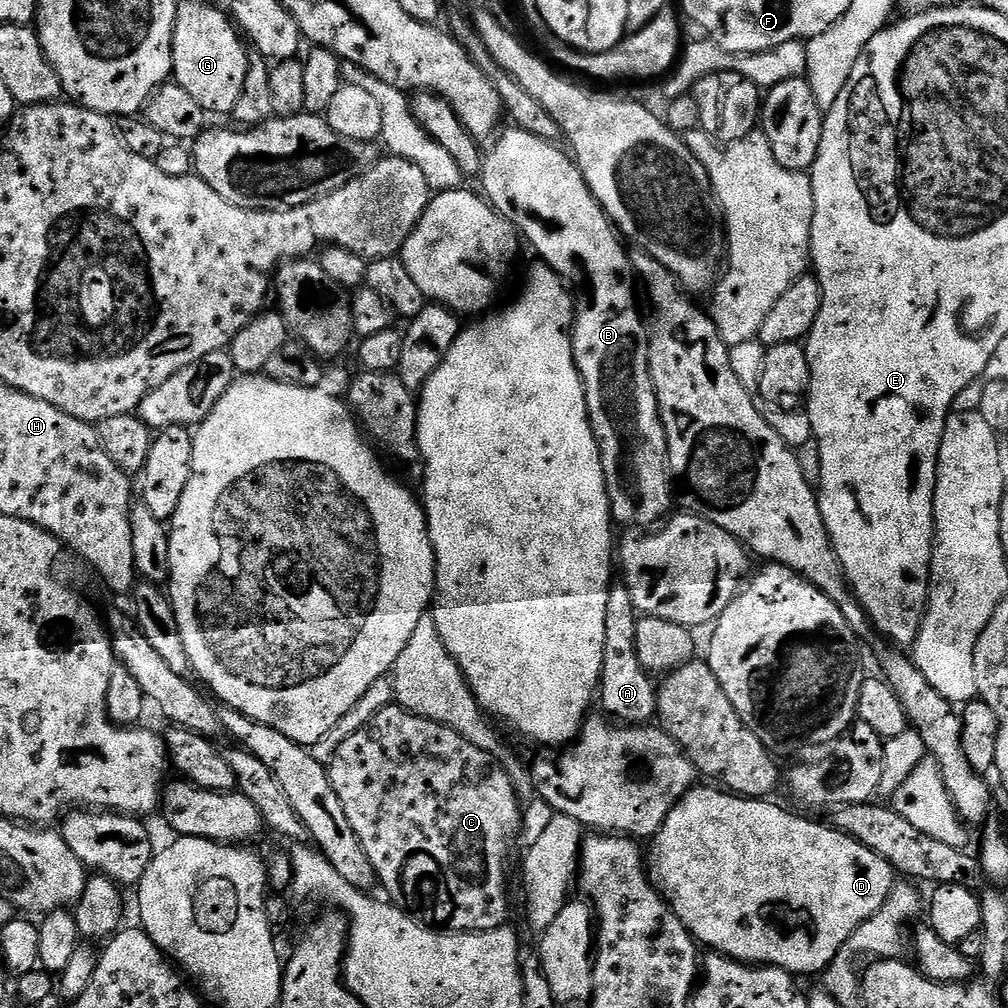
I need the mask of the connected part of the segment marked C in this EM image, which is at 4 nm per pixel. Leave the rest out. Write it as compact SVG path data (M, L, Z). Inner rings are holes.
M399 706L383 708L364 728L346 738L338 746L333 760L326 765L329 780L338 794L339 801L342 802L350 827L376 871L379 887L382 886L388 891L386 896L391 903L419 920L421 924L449 932L485 932L499 928L507 921L504 920L508 916L508 908L504 905L504 863L508 860L512 839L520 828L520 800L516 797L516 788L512 785L504 766L501 761L494 760L490 754L486 754L486 750L478 750L474 742L466 742L462 734L438 722L430 722L426 718L415 716L413 712L407 712Z

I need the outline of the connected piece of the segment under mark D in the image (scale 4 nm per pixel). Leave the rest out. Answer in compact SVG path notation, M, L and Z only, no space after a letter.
M694 786L677 802L674 810L670 810L666 822L662 822L655 836L651 837L652 849L647 849L646 852L646 871L655 884L656 891L667 900L672 913L680 919L682 926L686 926L692 939L703 947L705 944L713 953L729 956L732 960L739 960L741 964L781 968L782 971L793 973L797 977L812 976L815 972L816 975L823 973L824 969L830 966L830 962L834 962L837 954L846 947L854 930L858 930L862 922L866 922L871 916L878 914L878 910L882 910L882 906L888 901L888 895L898 883L897 872L892 869L890 862L886 862L886 858L878 858L874 850L866 850L862 842L854 842L854 838L842 834L827 823L815 824L804 816L795 816L794 813L771 804L773 801L768 798L737 796L716 786L700 787Z

